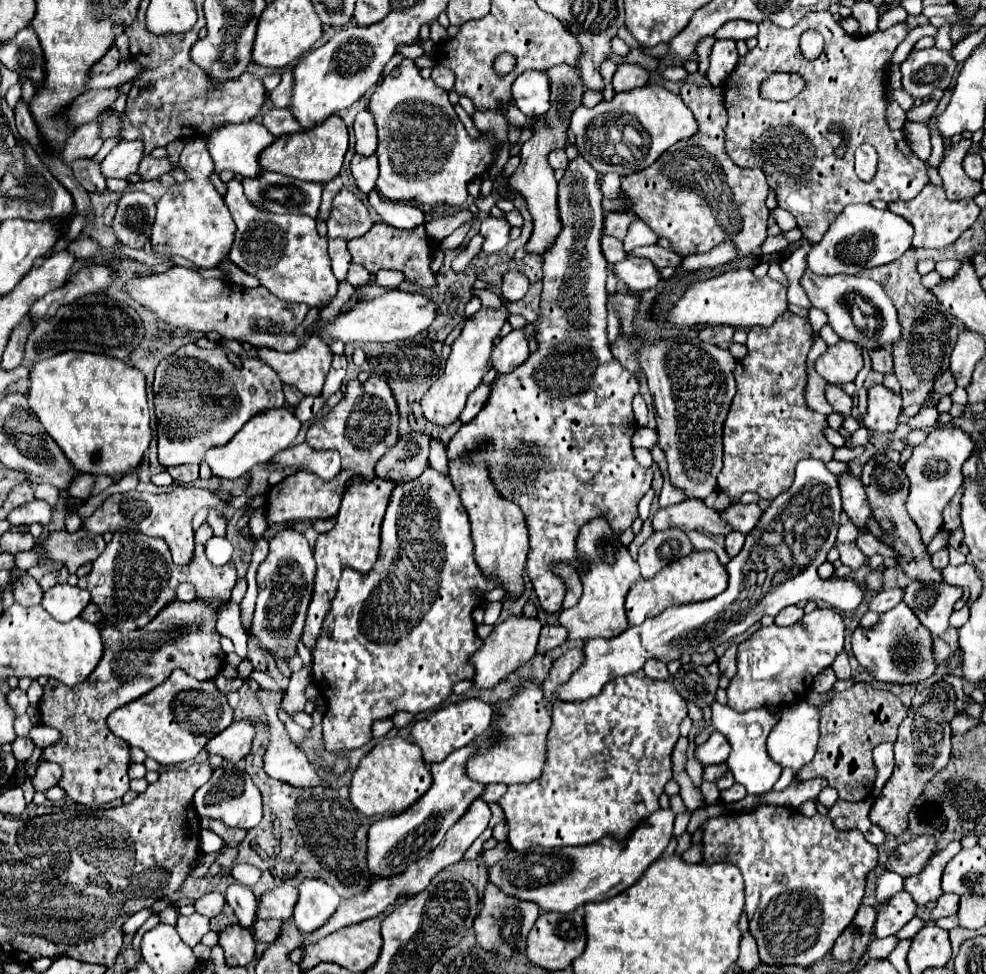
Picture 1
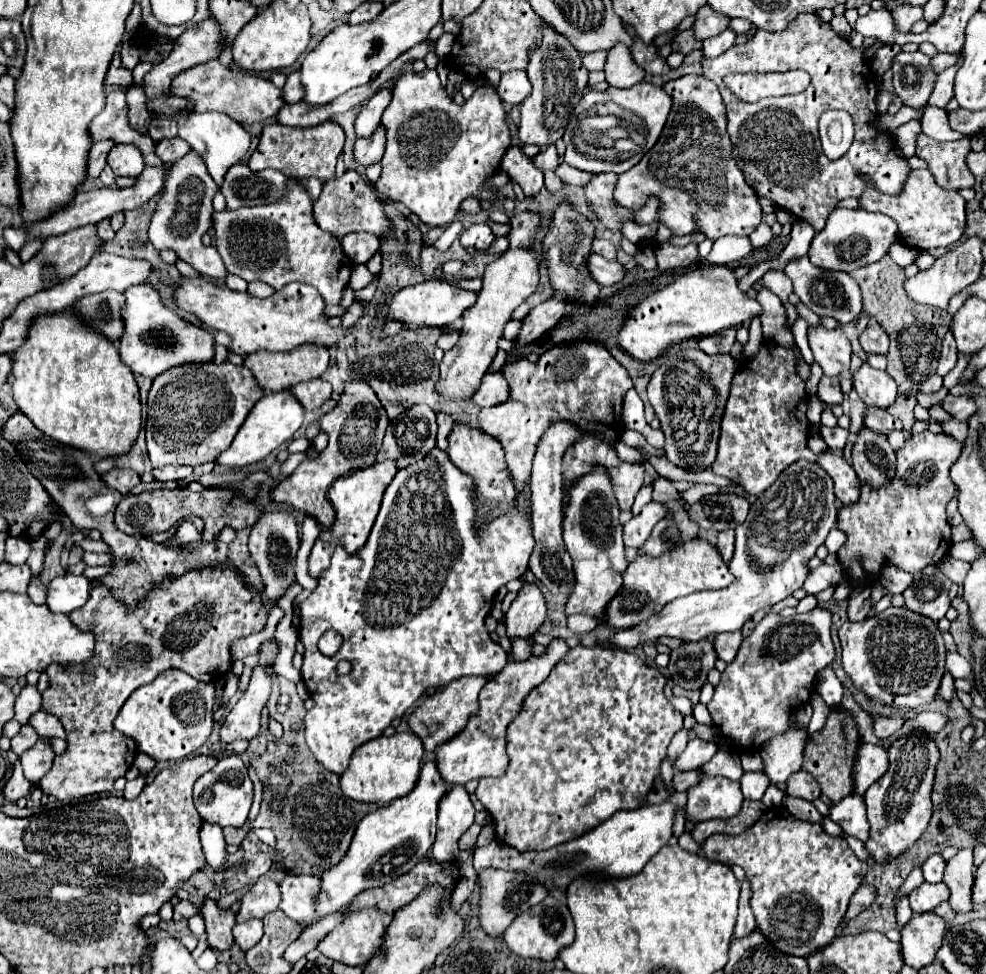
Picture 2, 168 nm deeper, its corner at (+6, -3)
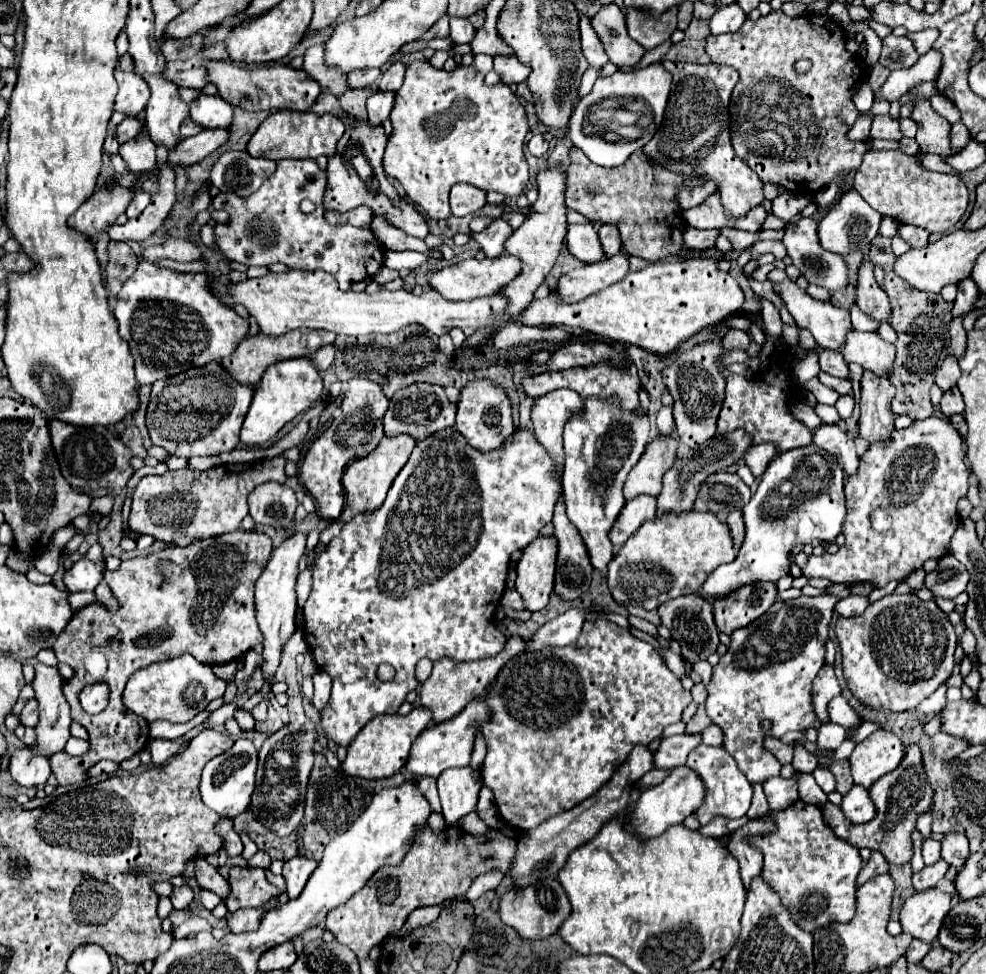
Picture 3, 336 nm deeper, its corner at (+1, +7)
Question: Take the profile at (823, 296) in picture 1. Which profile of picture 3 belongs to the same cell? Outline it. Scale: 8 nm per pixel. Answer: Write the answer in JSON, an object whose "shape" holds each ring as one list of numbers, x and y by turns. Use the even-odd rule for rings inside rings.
{"shape":[[795,218,793,222,789,222,785,226,783,244,787,248,787,254,793,258,793,264,801,270,803,276,807,276,809,282,815,282,815,284,827,288,829,292,835,292,847,284,847,264,843,262,843,258,839,254,823,250,819,246,817,222,813,218]]}

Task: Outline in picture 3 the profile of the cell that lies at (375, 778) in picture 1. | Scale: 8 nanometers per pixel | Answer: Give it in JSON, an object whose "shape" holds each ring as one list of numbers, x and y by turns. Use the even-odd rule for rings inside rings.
{"shape":[[425,706,413,708,407,716,399,714,385,714,379,718,373,718,347,746,345,756,345,772,351,776,361,776,367,780,373,778,389,778,395,772,399,772,409,756,411,744,419,736,419,730,425,730,431,724,431,712]]}

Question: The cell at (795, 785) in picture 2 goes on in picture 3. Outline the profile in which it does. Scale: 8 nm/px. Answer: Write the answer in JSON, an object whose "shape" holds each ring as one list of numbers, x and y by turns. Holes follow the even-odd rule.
{"shape":[[797,744,795,746,795,756,793,756,793,768,797,772,811,774,817,768,817,756,813,752,809,752,803,744]]}

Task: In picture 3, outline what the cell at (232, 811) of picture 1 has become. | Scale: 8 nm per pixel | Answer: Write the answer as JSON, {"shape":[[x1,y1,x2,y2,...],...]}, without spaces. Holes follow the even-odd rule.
{"shape":[[249,738,235,740,235,744,225,754,219,754,203,768,203,776,201,776,203,802,217,814,235,818,237,814,245,812,251,802,251,794,255,788,255,772,257,772,257,750,253,742]]}

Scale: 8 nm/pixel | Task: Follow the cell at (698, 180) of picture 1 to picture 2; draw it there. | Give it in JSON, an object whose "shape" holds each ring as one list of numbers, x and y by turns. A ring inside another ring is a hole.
{"shape":[[682,76,678,80,666,82,664,90,672,94,674,100,670,118,654,148,634,168,618,176,614,190,616,202,630,210,640,210,650,196,656,196,660,200,658,224,664,224,674,236,686,236,692,232,700,232,710,240,726,234,750,236,762,222,762,206,758,202,758,192,744,180,742,170,730,156,732,144,726,132,724,102,718,88,704,76]]}

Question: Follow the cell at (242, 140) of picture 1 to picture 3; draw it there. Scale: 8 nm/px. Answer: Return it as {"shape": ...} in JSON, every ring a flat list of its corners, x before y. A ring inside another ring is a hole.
{"shape":[[203,94,189,104,191,118,203,128,231,128,233,122,233,106,219,98,219,94]]}

